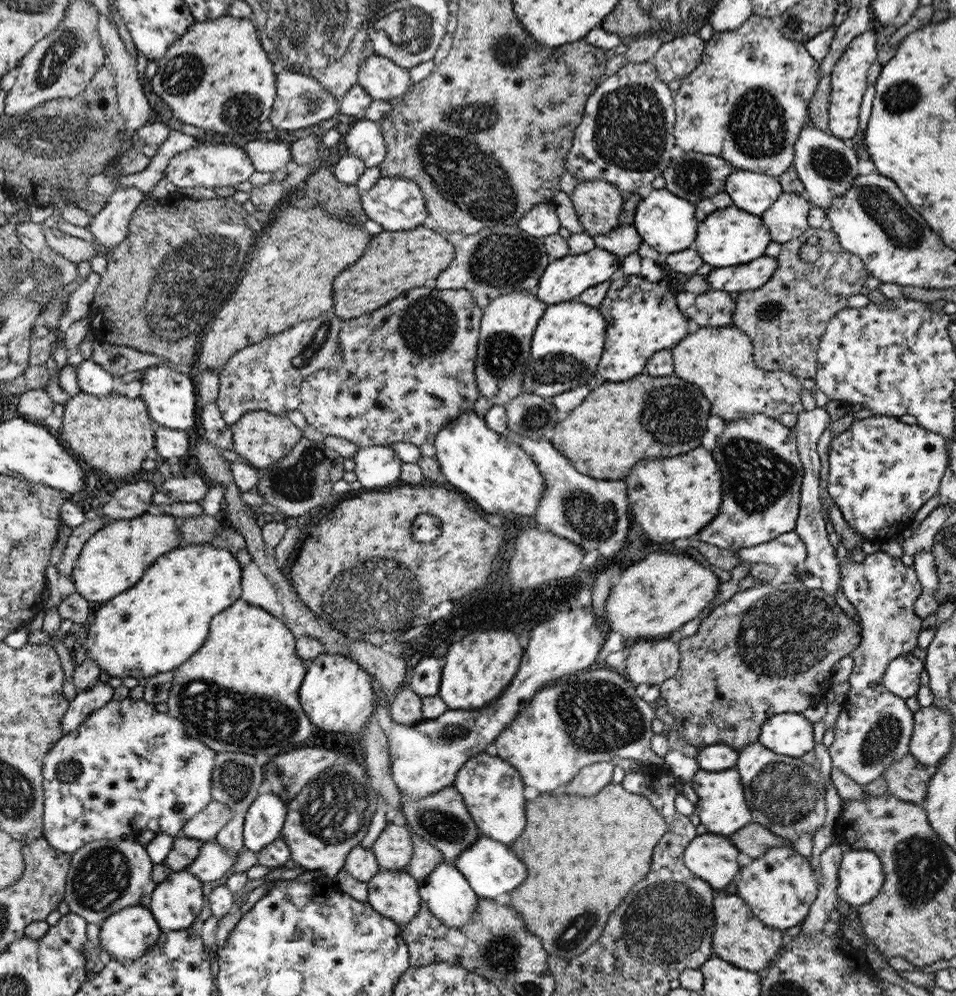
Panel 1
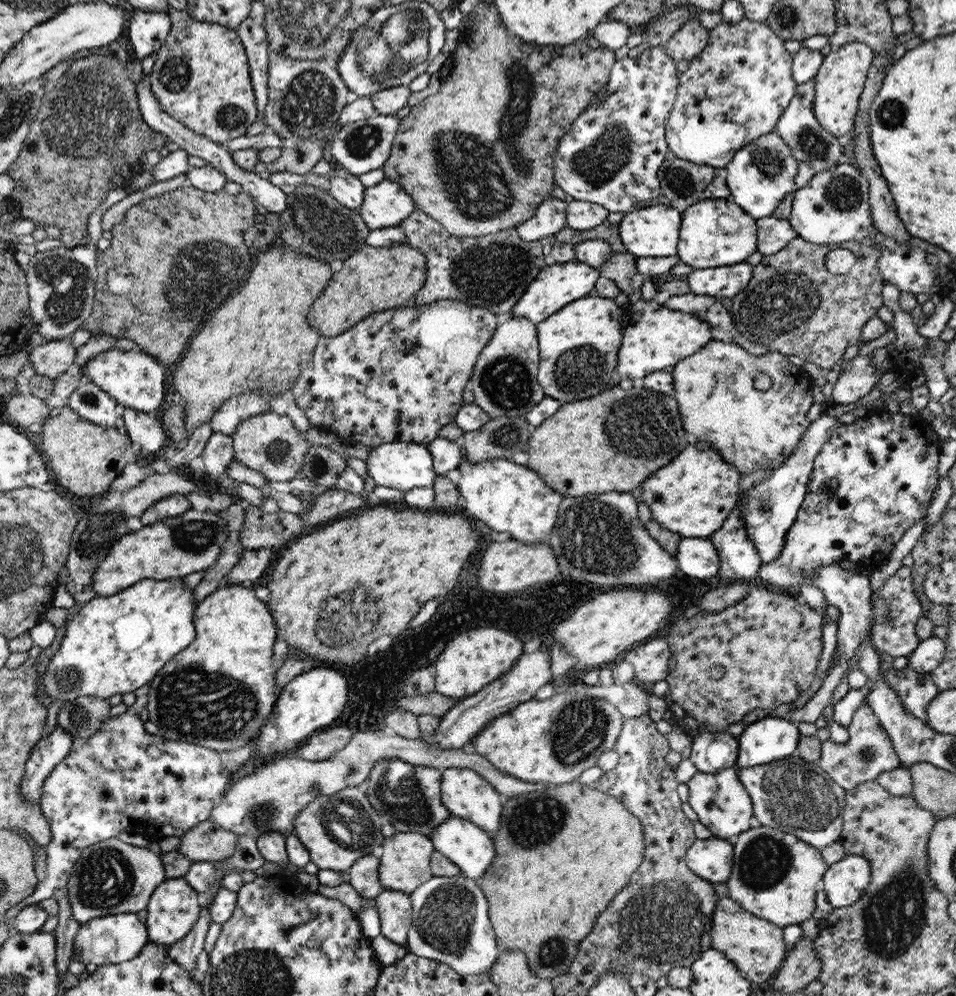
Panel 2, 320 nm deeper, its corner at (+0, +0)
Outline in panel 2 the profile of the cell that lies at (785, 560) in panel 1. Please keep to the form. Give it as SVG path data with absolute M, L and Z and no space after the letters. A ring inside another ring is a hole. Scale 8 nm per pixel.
M682 537L675 558L679 572L684 576L704 580L719 573L720 557L709 538Z

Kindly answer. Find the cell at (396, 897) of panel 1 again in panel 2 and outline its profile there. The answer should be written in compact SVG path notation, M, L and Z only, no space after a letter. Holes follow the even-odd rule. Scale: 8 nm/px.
M385 890L375 899L381 924L381 935L406 946L414 918L411 897L398 890Z

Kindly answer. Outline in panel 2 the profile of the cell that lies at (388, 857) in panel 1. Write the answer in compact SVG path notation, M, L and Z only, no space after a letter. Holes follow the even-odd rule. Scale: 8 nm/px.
M396 832L392 837L386 837L379 856L379 881L383 883L385 890L398 890L404 894L411 895L423 885L424 882L433 877L435 871L431 867L431 857L436 852L431 838L416 832Z

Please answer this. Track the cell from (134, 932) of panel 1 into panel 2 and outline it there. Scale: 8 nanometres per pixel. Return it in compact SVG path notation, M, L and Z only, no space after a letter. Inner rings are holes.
M124 913L81 923L74 937L73 951L79 954L78 960L84 964L96 964L99 967L138 957L138 952L143 950L146 942L150 942L146 926L136 918L136 913Z

